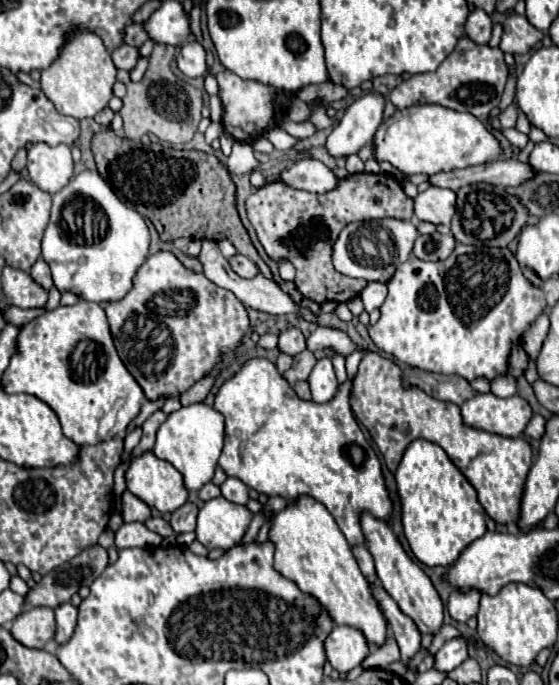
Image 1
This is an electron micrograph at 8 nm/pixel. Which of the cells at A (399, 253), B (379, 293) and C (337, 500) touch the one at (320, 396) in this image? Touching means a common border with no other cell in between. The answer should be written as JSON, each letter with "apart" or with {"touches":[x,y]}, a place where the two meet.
{"A":"apart","B":"apart","C":{"touches":[326,401]}}

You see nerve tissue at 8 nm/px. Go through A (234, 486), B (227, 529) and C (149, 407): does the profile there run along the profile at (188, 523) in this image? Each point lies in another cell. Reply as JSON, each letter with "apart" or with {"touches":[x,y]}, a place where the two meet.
{"A":"apart","B":{"touches":[196,519]},"C":"apart"}

